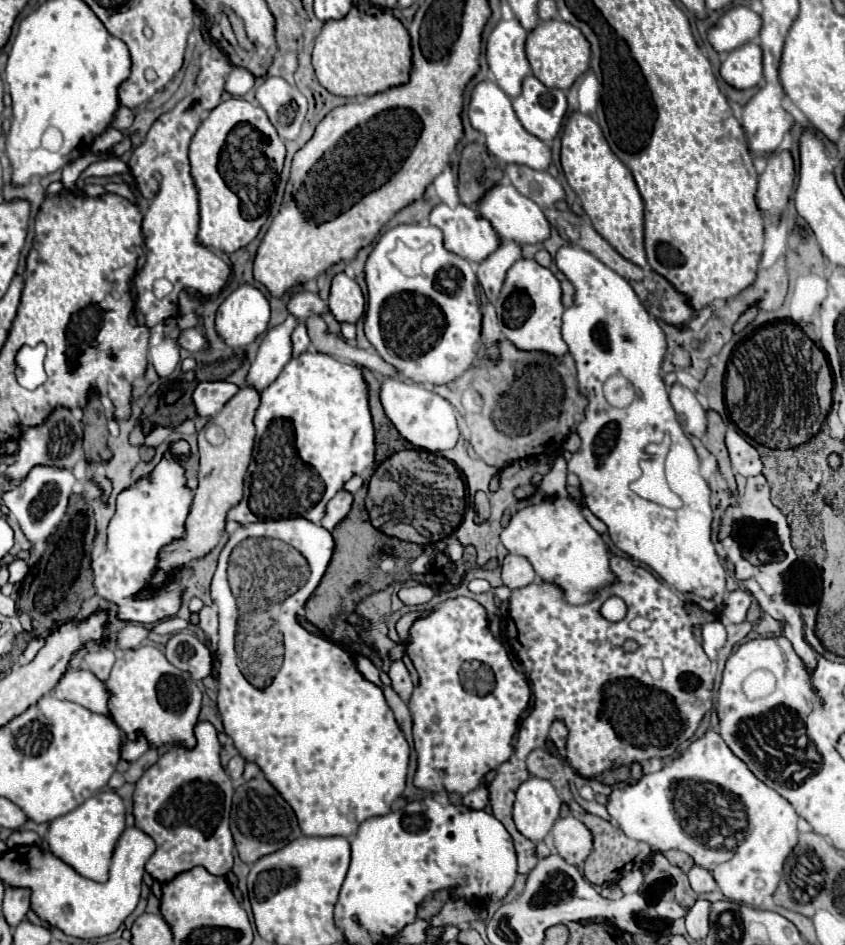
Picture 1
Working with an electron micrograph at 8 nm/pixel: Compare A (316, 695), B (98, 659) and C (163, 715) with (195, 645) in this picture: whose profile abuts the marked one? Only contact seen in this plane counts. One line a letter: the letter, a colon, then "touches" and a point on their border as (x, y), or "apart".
A: touches (213, 660)
B: apart
C: touches (178, 668)

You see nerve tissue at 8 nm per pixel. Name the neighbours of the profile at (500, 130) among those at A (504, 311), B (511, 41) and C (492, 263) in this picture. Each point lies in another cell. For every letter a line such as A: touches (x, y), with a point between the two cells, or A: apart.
A: apart
B: touches (500, 88)
C: apart

